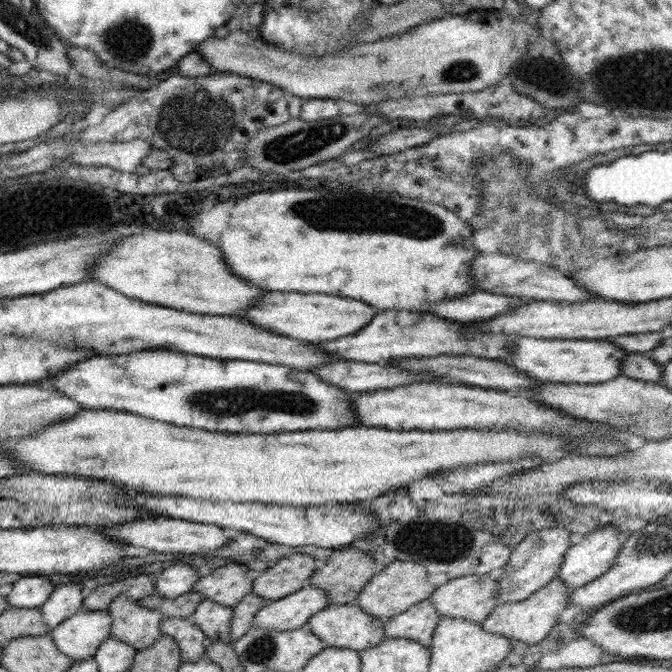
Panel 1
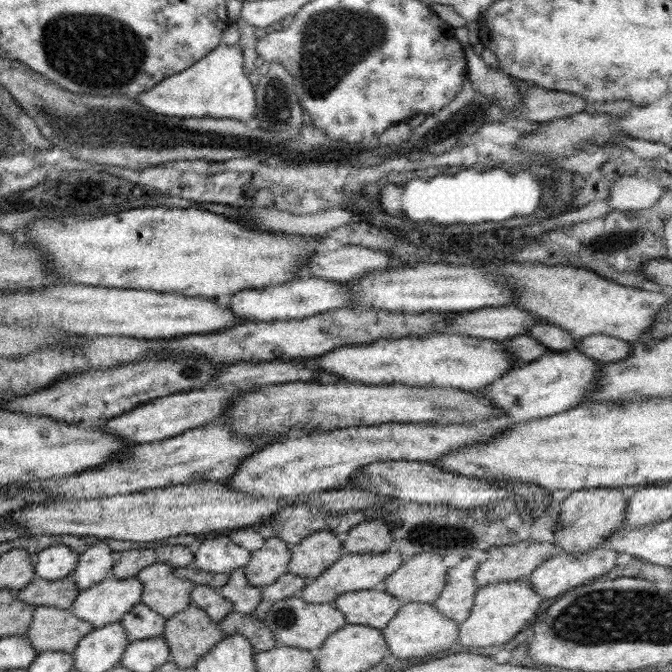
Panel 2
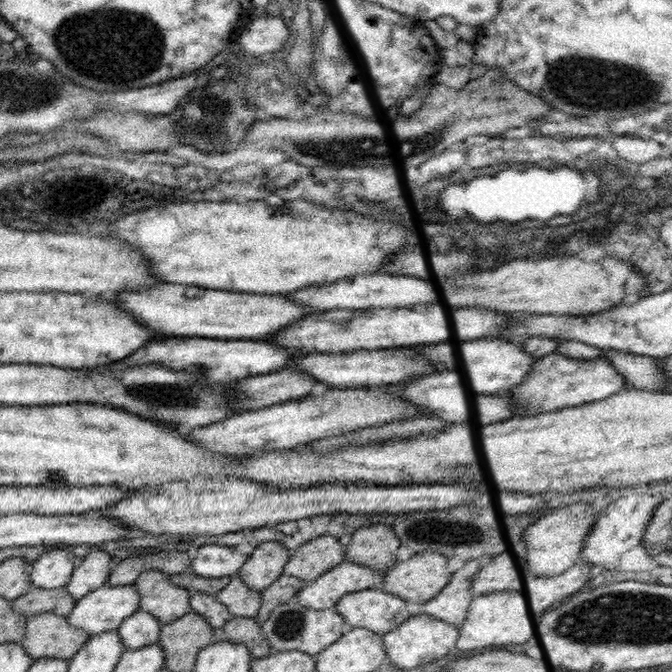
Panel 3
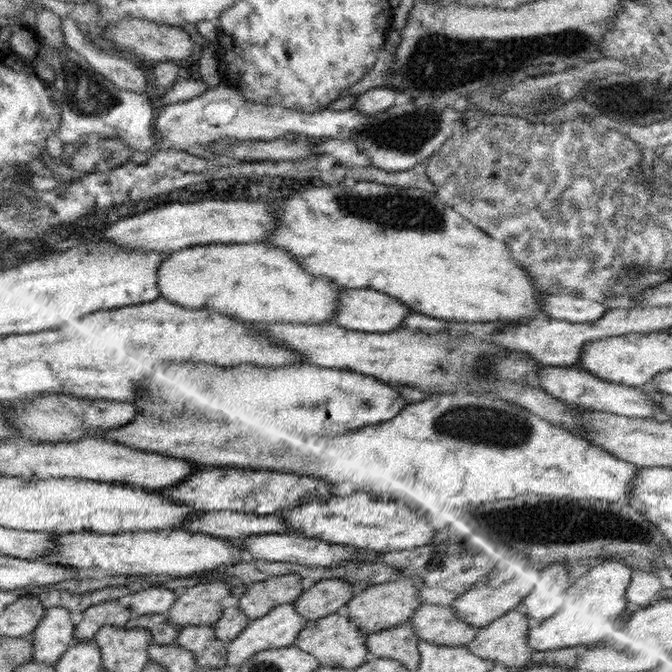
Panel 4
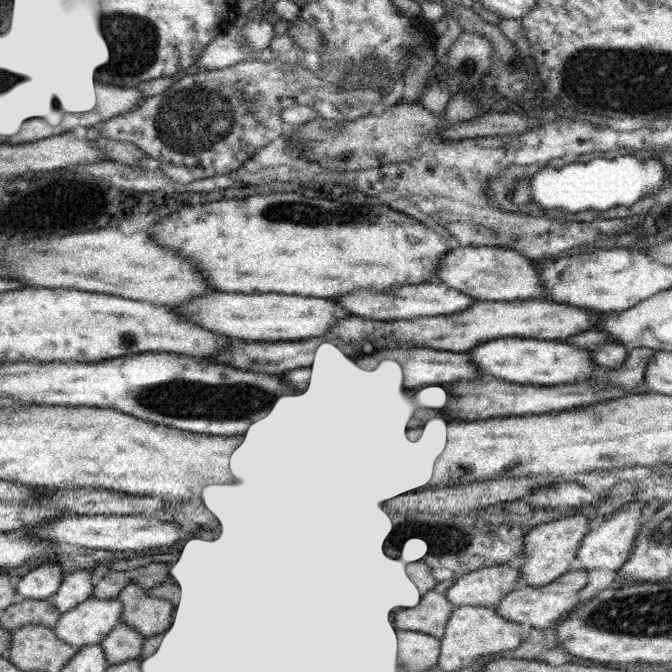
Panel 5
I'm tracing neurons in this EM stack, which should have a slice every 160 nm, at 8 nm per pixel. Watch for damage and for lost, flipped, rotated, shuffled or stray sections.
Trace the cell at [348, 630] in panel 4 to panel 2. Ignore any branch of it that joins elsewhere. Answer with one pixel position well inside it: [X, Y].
[374, 608]

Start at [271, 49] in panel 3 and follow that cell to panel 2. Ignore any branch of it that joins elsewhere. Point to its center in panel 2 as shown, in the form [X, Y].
[362, 58]

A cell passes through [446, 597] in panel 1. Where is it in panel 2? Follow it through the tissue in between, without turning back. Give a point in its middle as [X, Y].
[509, 564]

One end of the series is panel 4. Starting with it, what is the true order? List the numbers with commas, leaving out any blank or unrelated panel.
4, 1, 5, 3, 2

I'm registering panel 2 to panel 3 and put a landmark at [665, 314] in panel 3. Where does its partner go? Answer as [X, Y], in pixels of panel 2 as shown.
[671, 312]

